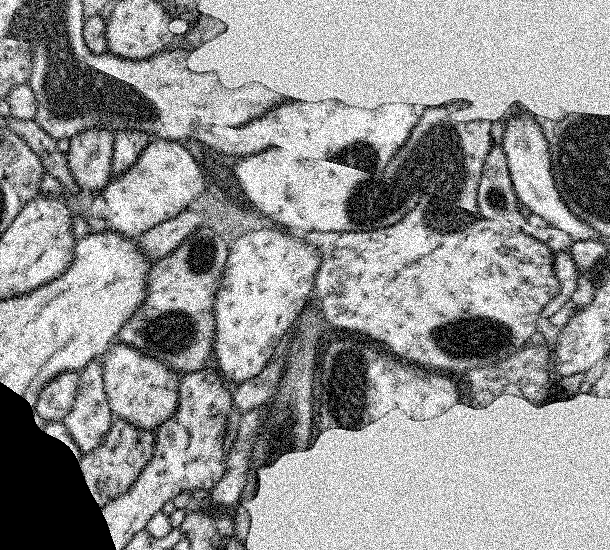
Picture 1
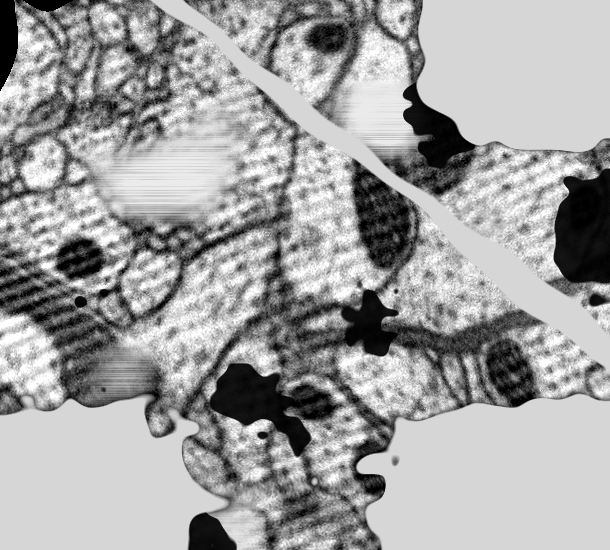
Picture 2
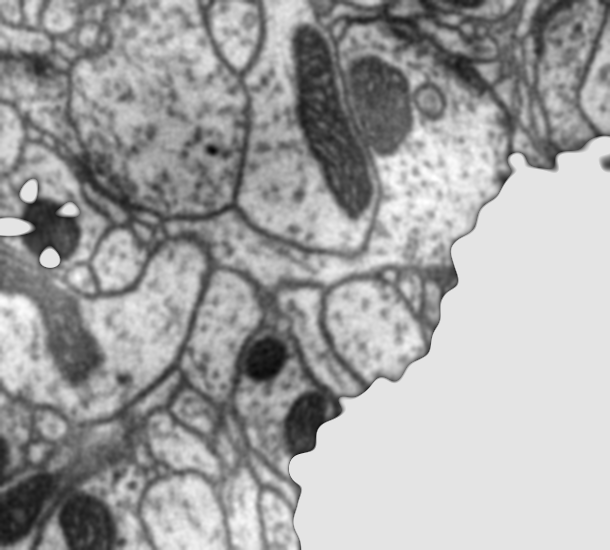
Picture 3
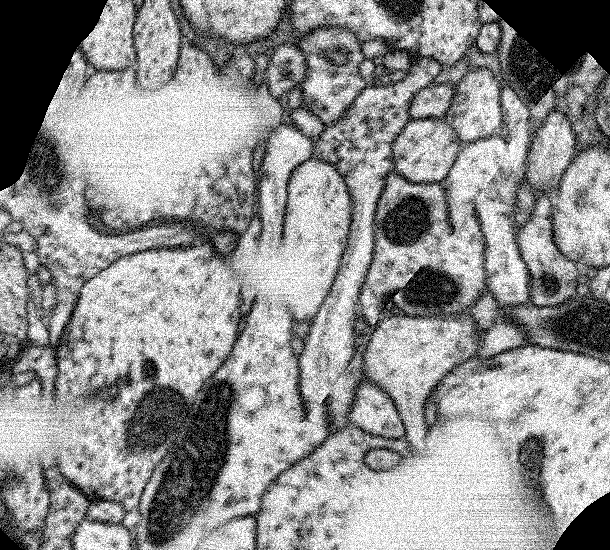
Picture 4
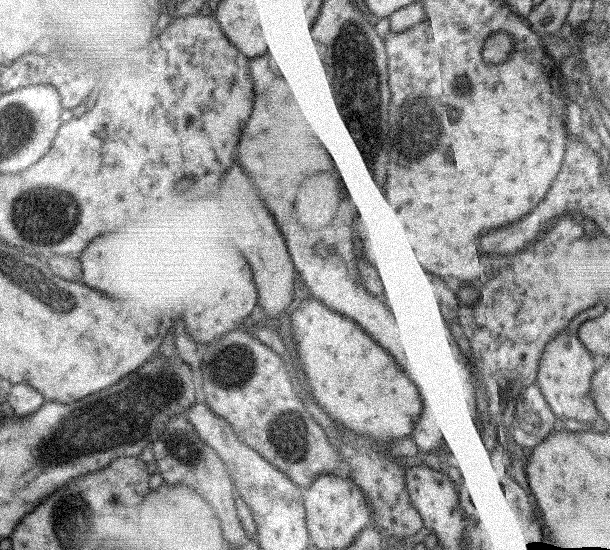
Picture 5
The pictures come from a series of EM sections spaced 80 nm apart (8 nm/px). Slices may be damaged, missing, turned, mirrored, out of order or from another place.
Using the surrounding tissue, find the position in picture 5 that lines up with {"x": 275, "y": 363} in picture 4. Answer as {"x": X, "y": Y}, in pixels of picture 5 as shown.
{"x": 312, "y": 252}

